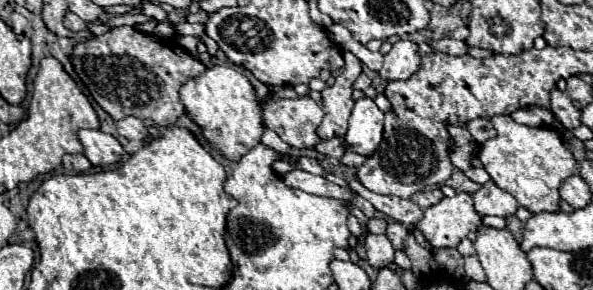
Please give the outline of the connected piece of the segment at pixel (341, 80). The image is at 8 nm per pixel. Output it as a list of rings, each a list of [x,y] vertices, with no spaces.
[[[344,52],[344,62],[346,62],[346,66],[336,76],[334,86],[322,90],[324,118],[322,118],[322,124],[316,130],[320,140],[330,140],[334,136],[336,138],[346,136],[348,118],[352,114],[352,108],[354,108],[354,100],[352,100],[352,90],[354,88],[352,88],[352,84],[358,78],[358,74],[362,72],[362,64],[350,52]]]

